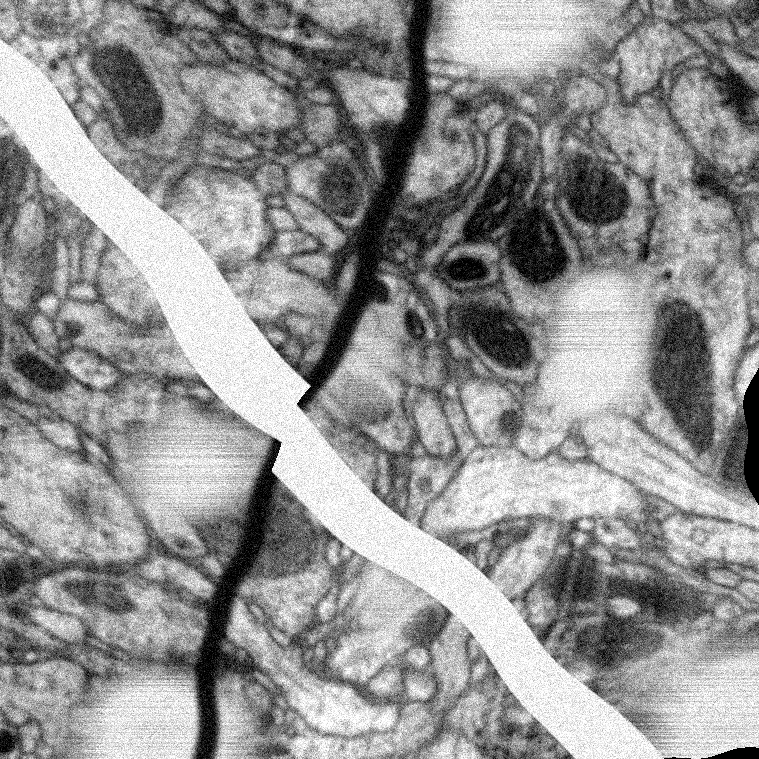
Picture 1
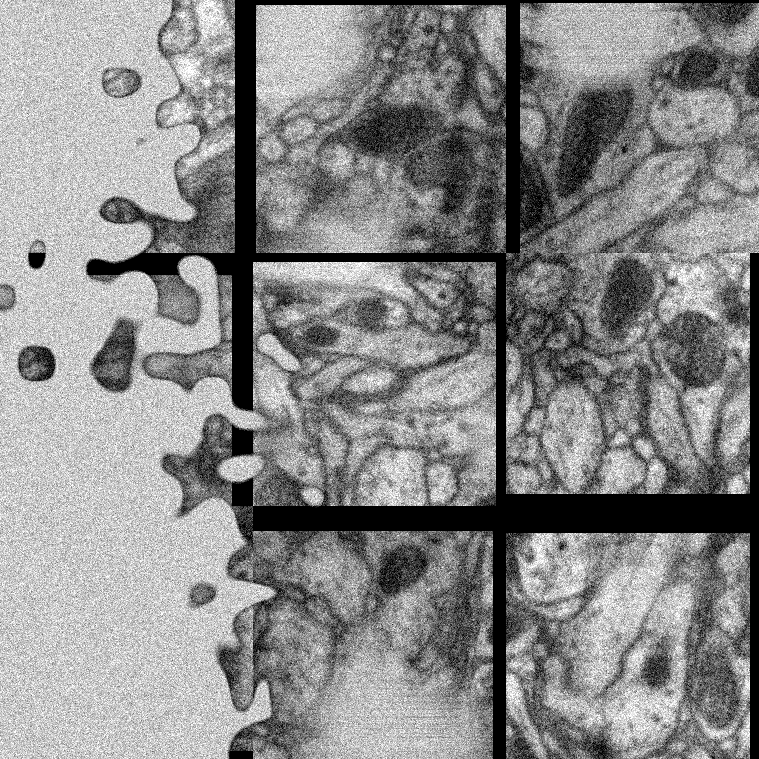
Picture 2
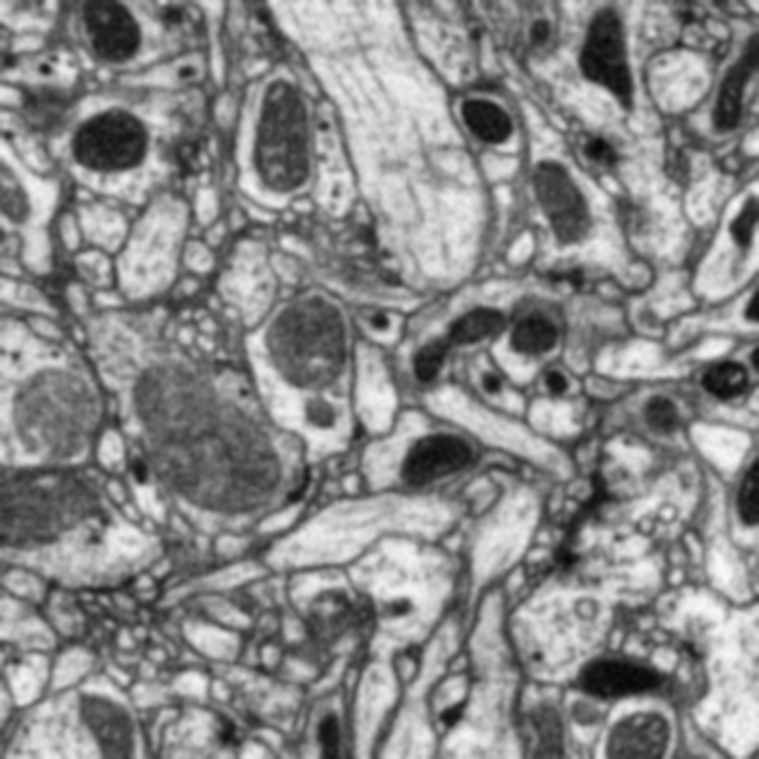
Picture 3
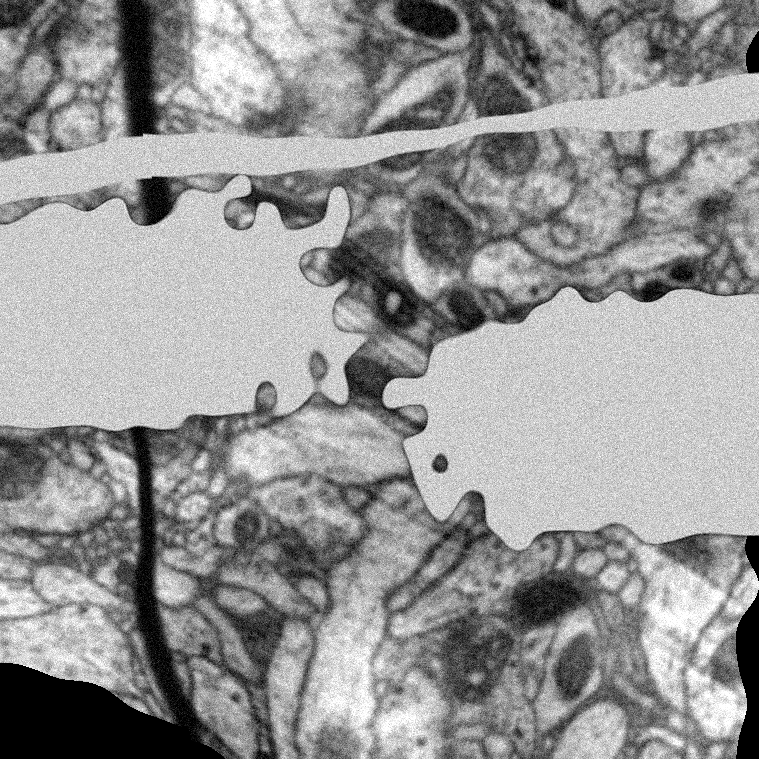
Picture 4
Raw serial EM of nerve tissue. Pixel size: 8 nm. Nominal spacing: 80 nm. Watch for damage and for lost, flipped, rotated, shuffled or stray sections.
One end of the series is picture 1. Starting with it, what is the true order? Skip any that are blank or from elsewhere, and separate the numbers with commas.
1, 2, 4, 3

